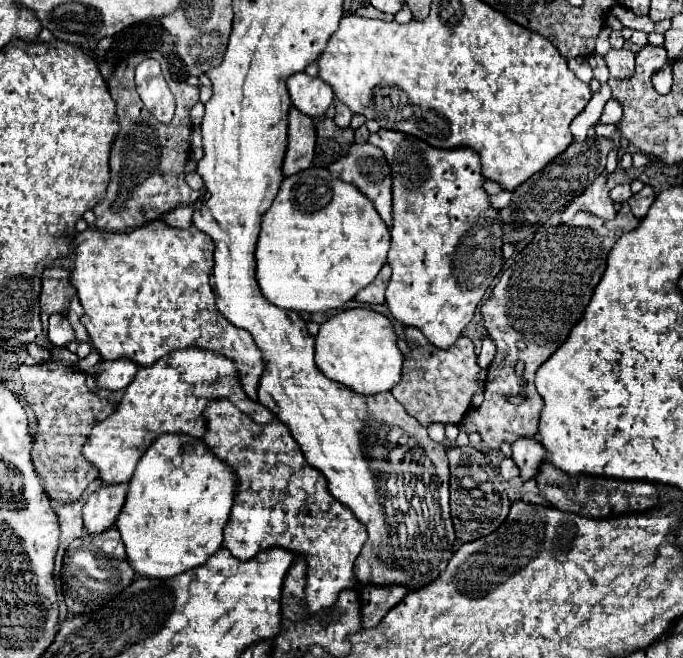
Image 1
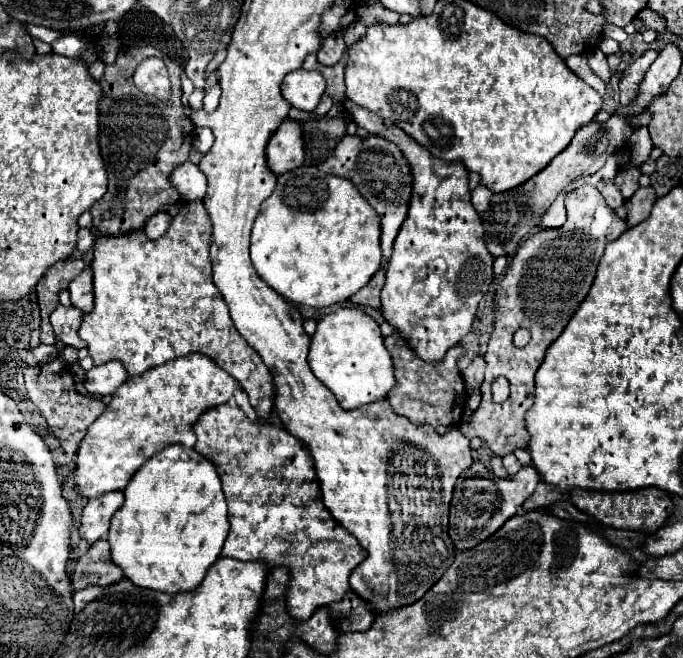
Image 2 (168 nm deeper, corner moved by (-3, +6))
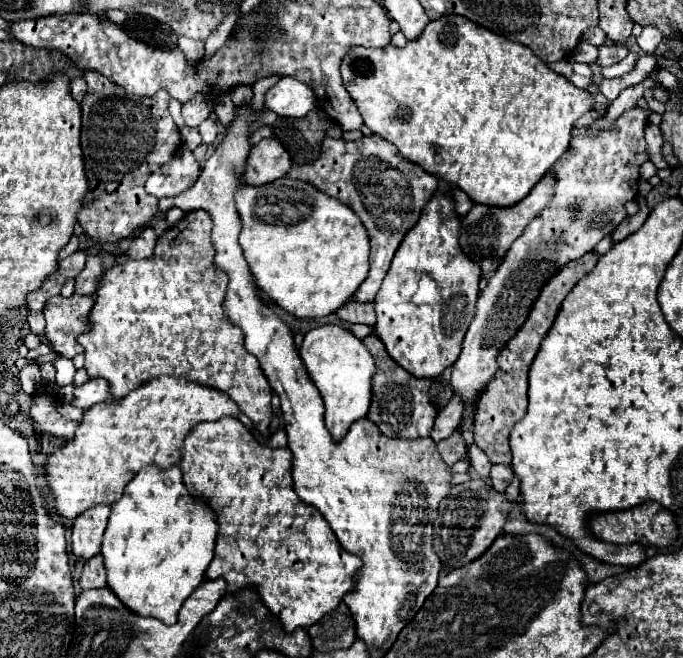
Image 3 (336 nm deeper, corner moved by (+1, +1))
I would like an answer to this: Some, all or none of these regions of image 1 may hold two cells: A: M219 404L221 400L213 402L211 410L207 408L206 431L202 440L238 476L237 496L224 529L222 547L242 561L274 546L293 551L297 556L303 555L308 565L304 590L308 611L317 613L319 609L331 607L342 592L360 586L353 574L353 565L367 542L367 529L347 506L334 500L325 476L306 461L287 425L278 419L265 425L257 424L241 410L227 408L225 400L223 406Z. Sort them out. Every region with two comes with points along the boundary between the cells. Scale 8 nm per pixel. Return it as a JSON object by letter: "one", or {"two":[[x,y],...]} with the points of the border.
{"A":"one"}

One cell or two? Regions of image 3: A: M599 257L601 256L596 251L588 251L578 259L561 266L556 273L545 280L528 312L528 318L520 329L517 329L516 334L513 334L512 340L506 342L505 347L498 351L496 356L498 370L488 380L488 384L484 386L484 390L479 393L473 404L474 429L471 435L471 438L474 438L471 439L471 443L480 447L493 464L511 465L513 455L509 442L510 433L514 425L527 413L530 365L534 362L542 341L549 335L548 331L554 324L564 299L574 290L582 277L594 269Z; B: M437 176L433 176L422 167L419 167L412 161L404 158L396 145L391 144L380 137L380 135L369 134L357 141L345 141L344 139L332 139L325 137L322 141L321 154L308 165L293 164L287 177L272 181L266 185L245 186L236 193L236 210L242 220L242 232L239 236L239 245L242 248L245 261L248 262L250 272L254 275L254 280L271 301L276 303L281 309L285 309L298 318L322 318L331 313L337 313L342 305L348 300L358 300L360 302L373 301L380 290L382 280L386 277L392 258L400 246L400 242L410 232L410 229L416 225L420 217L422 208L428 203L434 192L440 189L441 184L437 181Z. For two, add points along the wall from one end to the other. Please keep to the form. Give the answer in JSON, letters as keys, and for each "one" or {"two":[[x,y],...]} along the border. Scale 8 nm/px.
{"A":"one","B":{"two":[[287,177],[311,181],[345,202],[365,227],[370,244],[368,271],[351,299]]}}

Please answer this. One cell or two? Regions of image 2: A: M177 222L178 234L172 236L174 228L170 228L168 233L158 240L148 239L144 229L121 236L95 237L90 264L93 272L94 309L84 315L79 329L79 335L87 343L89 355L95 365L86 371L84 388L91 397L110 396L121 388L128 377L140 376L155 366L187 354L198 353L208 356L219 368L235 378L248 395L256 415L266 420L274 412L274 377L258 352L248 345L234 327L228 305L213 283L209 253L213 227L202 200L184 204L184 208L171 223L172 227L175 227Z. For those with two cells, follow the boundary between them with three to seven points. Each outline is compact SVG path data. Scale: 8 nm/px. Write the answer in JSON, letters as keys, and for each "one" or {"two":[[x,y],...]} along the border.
{"A":{"two":[[95,365],[116,359],[129,376]]}}

